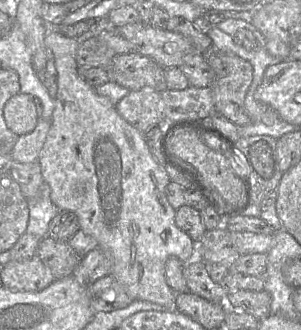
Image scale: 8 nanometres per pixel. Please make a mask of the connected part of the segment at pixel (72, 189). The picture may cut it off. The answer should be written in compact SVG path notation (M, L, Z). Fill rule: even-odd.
M99 19L95 22L91 28L77 38L68 38L59 32L58 26L47 25L47 31L45 34L45 45L48 48L54 58L54 63L57 71L57 93L54 99L54 110L52 113L51 126L46 136L44 145L40 151L38 157L38 163L40 166L41 174L44 181L50 187L50 198L53 204L59 210L72 211L76 214L80 229L87 235L93 237L98 242L98 247L111 259L112 268L110 274L112 274L121 283L127 293L134 300L146 300L165 308L176 308L177 293L168 285L165 277L165 265L169 257L177 257L183 263L192 261L197 256L197 243L195 243L188 234L179 229L175 223L176 210L170 205L166 196L166 188L170 182L168 173L165 167L159 164L153 155L151 154L144 134L131 126L126 120L124 120L117 112L115 106L111 100L105 96L99 95L95 88L90 86L84 80L82 80L78 74L78 65L76 63L76 52L81 43L92 37L98 36L106 28L112 27L108 19Z

